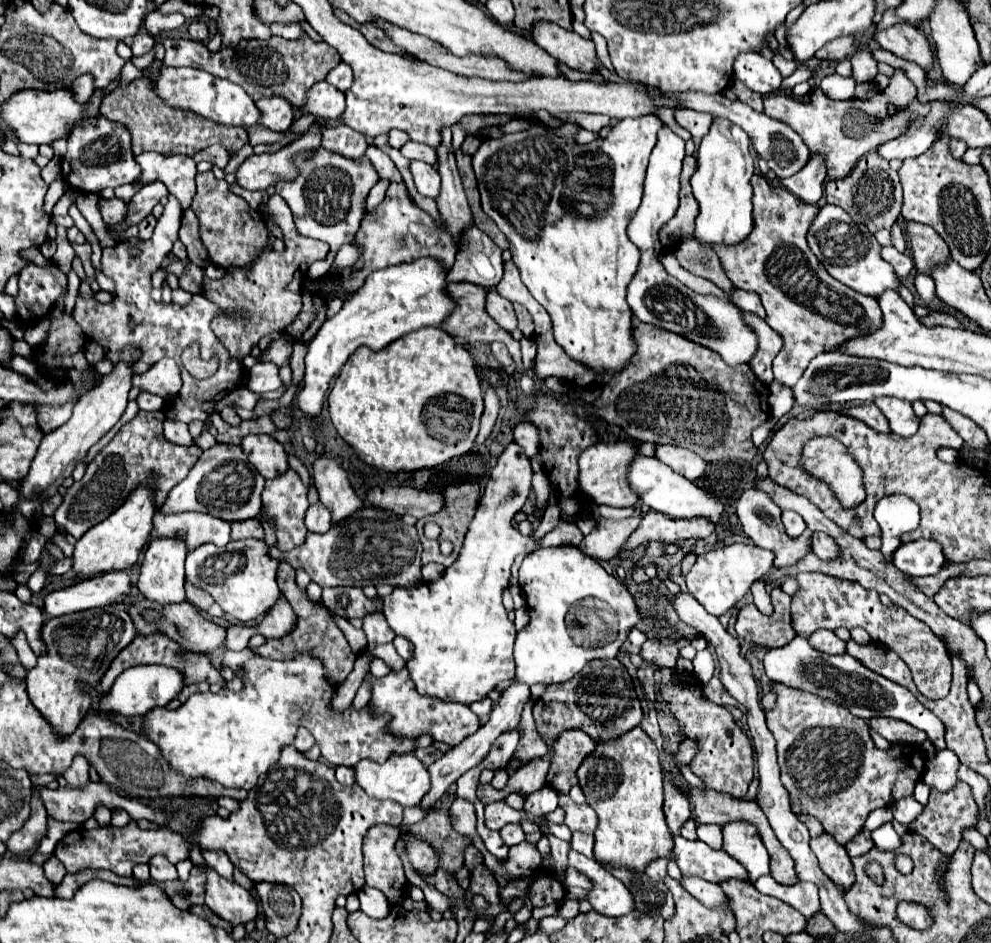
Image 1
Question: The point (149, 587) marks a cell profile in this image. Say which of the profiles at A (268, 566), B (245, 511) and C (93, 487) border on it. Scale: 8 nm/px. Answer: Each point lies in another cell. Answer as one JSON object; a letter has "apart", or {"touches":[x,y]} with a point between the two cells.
{"A":{"touches":[185,565]},"B":"apart","C":"apart"}

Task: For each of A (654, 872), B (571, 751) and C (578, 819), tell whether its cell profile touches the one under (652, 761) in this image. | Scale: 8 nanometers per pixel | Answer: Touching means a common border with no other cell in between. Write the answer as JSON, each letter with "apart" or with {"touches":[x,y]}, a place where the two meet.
{"A":{"touches":[652,860]},"B":{"touches":[583,760]},"C":{"touches":[595,813]}}

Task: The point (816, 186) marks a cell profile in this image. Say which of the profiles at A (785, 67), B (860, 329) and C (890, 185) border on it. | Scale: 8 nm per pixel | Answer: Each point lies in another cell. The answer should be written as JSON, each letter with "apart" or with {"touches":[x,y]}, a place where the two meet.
{"A":"apart","B":{"touches":[796,196]},"C":{"touches":[823,190]}}

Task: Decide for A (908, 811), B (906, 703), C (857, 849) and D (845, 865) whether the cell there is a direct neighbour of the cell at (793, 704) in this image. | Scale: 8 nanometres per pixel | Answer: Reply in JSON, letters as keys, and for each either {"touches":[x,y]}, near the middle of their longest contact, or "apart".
{"A":{"touches":[900,799]},"B":{"touches":[823,698]},"C":{"touches":[853,836]},"D":{"touches":[834,838]}}

